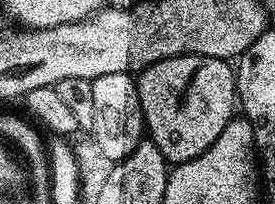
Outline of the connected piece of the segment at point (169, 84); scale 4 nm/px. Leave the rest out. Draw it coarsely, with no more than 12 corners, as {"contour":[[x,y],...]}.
{"contour":[[173,55],[136,84],[170,165],[200,157],[236,111],[225,59]]}

